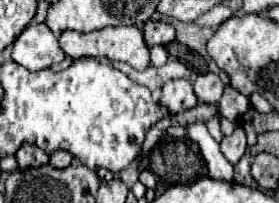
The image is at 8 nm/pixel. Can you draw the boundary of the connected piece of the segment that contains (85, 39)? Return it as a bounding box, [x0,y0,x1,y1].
[59,25,149,71]

